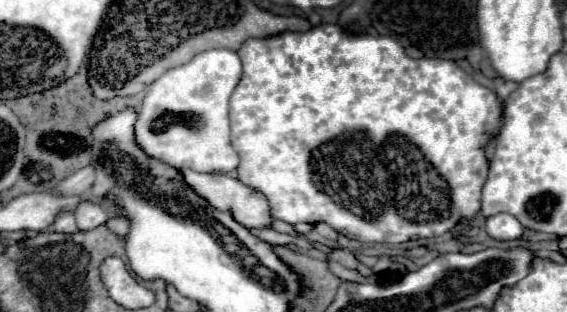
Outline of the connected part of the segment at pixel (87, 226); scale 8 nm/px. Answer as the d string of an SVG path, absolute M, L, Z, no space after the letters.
M85 201L75 209L75 217L77 217L79 231L91 231L91 229L103 225L111 217L111 211L101 203Z

